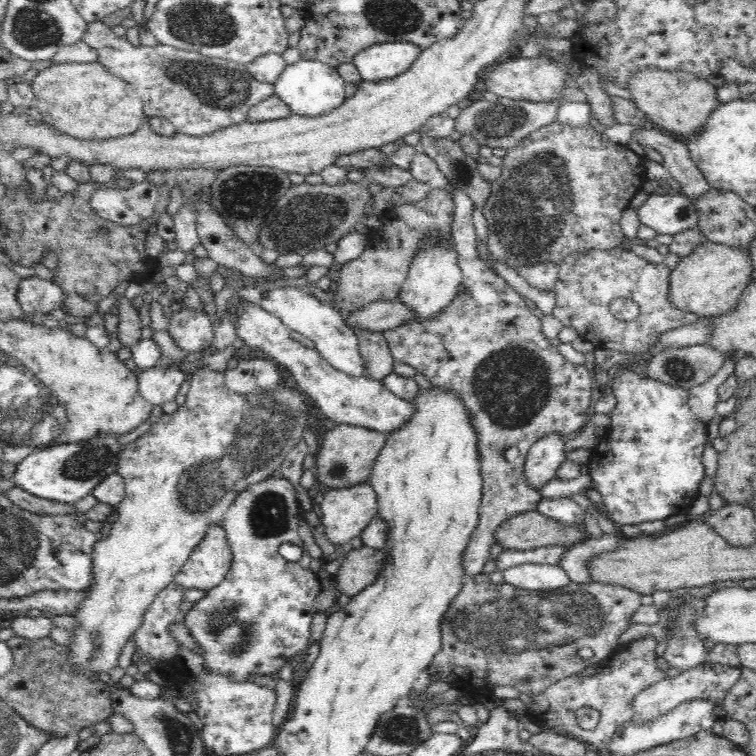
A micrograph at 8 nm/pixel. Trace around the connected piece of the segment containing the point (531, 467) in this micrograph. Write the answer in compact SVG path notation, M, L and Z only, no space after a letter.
M550 432L538 438L530 448L525 460L525 475L530 486L542 488L557 473L558 467L567 459L564 452L566 438L557 432Z

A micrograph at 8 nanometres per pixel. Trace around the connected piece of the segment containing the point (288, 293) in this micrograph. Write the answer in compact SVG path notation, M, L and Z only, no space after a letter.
M284 286L266 291L260 302L261 307L275 314L286 325L289 331L295 330L310 338L315 344L315 349L330 365L344 374L355 378L366 377L364 361L359 351L359 340L354 331L345 323L342 311L322 303L313 297L305 288Z

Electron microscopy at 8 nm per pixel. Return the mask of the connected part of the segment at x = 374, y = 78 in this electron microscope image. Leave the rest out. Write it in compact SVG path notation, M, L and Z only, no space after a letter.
M383 42L362 50L351 62L363 81L374 83L406 72L419 54L422 54L422 47L411 42Z

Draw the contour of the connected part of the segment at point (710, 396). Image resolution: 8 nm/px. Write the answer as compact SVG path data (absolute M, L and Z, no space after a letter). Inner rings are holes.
M733 352L732 354L726 354L723 366L714 377L694 388L690 388L688 405L690 405L692 413L702 422L708 424L716 416L716 404L719 403L718 388L721 384L724 384L728 377L734 374L737 359L738 356Z

